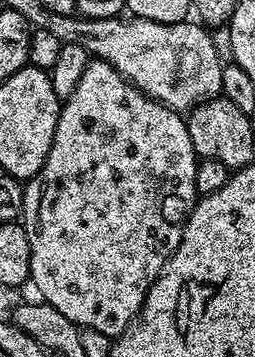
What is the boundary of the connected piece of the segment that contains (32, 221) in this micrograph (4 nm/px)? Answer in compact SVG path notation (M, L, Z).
M91 58L81 74L76 89L61 104L58 113L56 133L52 137L52 149L44 161L42 171L25 180L22 189L22 214L20 222L28 233L30 246L29 282L39 291L41 298L48 305L60 309L68 321L80 329L97 329L111 337L121 337L130 330L132 324L141 316L142 306L146 304L146 294L151 285L157 281L164 265L173 255L182 240L182 230L186 227L186 218L190 215L199 198L196 189L196 173L199 165L198 154L194 151L192 137L188 137L186 119L179 112L145 95L140 88L134 87L125 77L102 59Z

